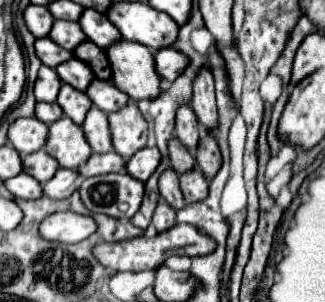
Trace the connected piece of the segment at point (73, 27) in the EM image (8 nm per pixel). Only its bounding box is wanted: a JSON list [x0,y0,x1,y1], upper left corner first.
[49,21,85,51]

